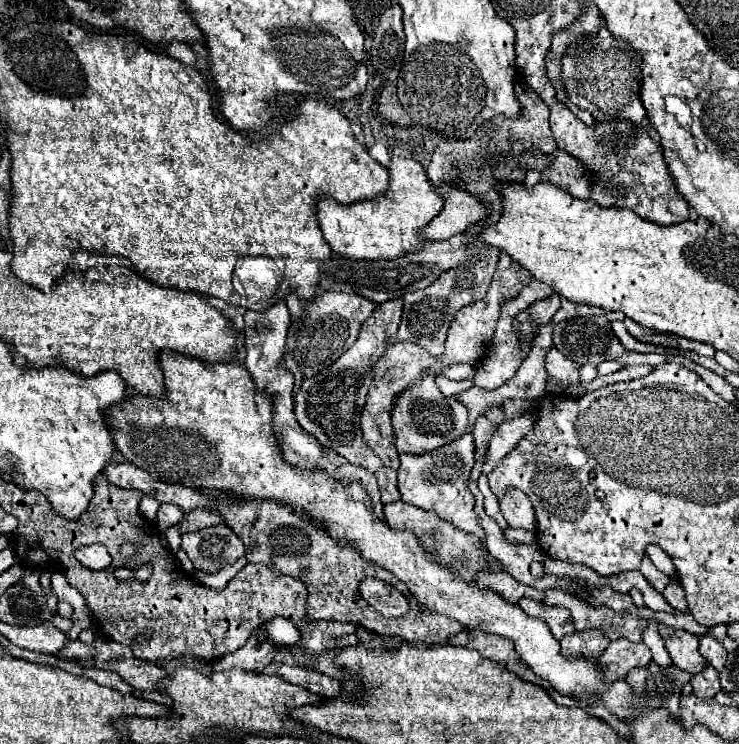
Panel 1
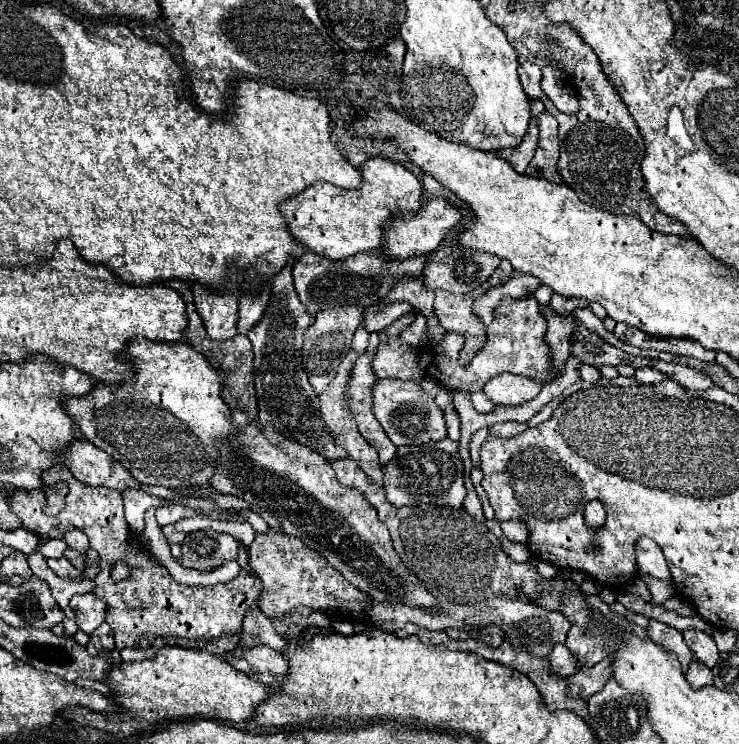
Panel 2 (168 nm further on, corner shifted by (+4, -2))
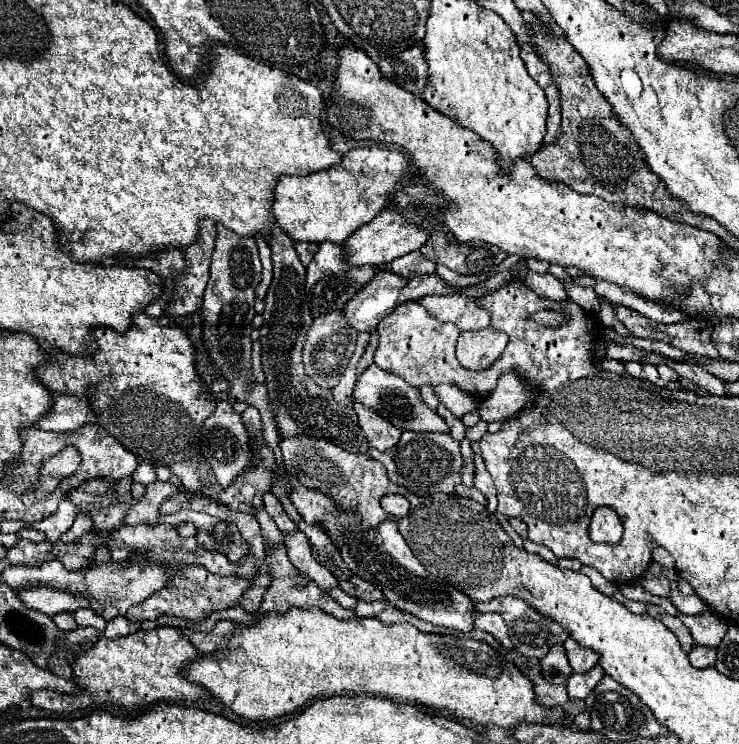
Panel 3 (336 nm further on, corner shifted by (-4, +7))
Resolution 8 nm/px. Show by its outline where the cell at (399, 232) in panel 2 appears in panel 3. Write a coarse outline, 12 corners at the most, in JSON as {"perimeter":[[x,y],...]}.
{"perimeter":[[384,209],[344,241],[348,263],[380,267],[418,251],[424,229]]}

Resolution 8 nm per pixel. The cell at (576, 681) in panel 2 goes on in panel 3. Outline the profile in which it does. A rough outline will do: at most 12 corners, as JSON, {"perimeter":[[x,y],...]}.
{"perimeter":[[600,665],[572,673],[566,681],[570,699],[586,699],[602,677]]}

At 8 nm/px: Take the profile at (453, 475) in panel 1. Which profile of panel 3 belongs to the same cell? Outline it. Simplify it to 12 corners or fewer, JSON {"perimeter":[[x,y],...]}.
{"perimeter":[[404,431],[388,451],[370,449],[396,485],[440,493],[460,477],[460,443],[448,433]]}

